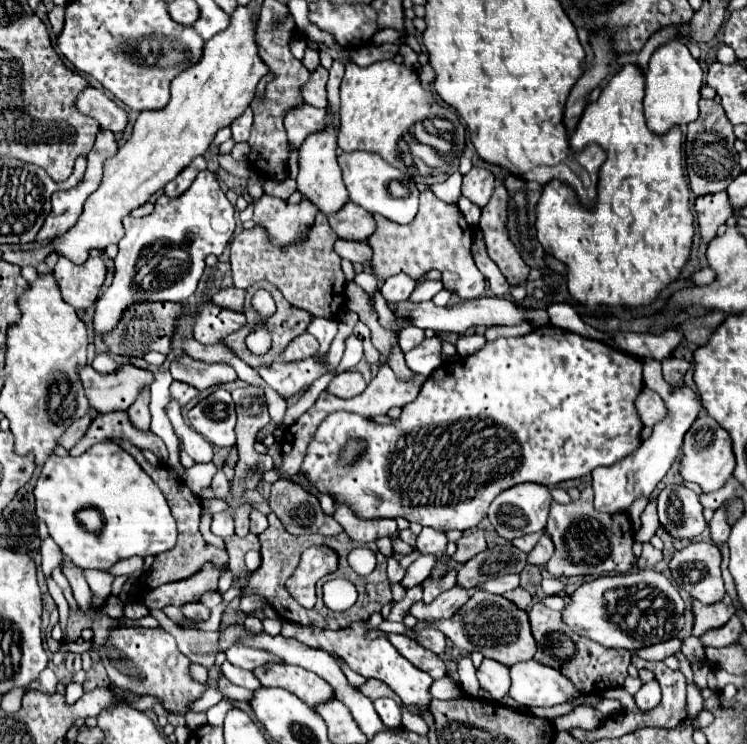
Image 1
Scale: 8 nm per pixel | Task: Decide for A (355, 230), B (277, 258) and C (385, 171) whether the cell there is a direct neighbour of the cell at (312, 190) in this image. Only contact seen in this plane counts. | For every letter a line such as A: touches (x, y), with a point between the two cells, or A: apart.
A: touches (339, 210)
B: touches (322, 212)
C: touches (343, 180)

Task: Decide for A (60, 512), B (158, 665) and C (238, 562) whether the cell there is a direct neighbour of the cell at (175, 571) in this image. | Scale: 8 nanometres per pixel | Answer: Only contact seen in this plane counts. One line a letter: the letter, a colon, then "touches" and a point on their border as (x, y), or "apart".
A: touches (160, 492)
B: apart
C: touches (228, 557)

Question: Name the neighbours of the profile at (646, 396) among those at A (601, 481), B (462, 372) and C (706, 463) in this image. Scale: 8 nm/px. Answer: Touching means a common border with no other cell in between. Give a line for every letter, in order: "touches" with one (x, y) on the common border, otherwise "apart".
A: touches (662, 400)
B: touches (636, 409)
C: apart

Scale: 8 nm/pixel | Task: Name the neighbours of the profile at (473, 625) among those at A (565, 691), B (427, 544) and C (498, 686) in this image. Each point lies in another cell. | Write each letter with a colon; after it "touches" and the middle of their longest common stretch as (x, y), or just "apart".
A: touches (521, 661)
B: apart
C: touches (497, 661)

